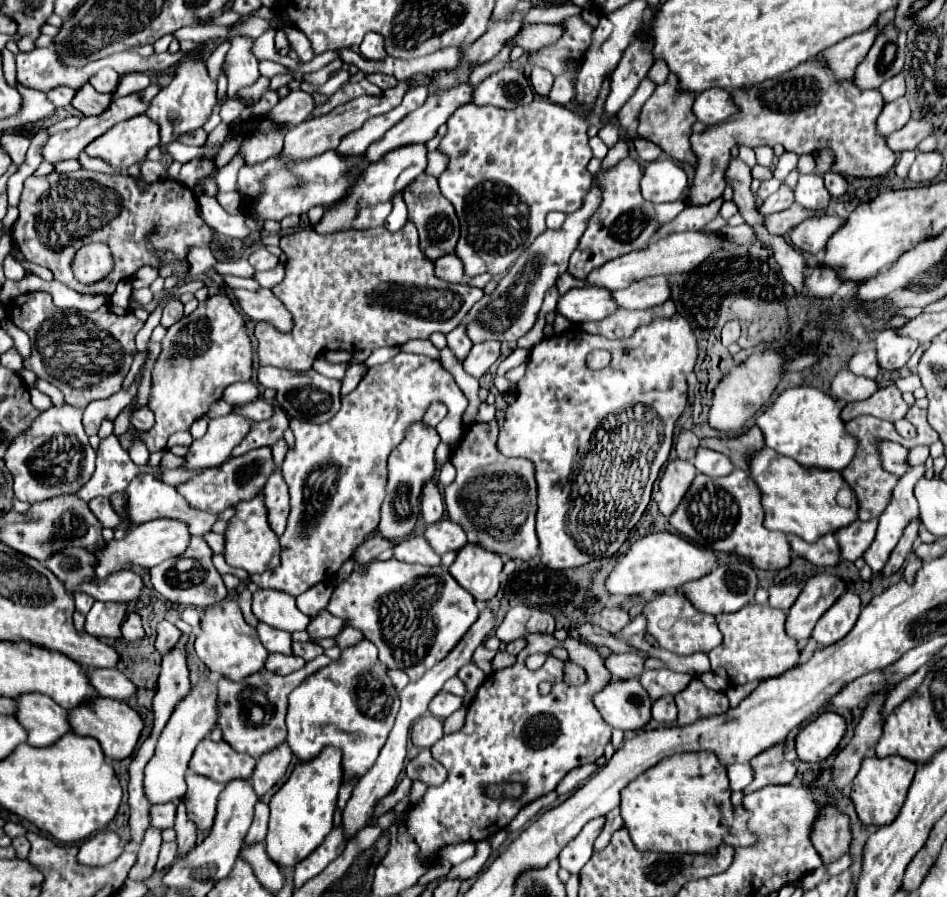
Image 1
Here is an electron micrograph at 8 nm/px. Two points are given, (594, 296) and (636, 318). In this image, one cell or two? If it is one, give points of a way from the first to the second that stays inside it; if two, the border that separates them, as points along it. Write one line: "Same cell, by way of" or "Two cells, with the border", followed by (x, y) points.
Two cells, with the border (579, 324), (602, 321), (603, 318), (610, 317), (611, 314), (616, 313), (616, 311), (619, 308)

